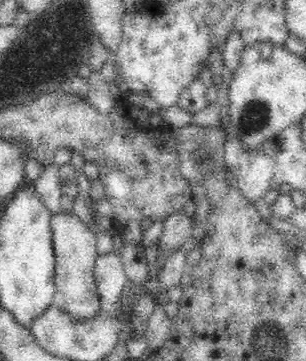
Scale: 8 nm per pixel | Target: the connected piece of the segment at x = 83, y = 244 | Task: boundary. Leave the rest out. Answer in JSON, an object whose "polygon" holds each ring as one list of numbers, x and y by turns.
{"polygon":[[57,208,49,220,51,232,51,250,53,250,53,284,55,296,51,306,65,310,73,318,95,318,101,310,101,298,97,294,93,278,93,260,97,252,97,232,91,230,77,214,69,214]]}

